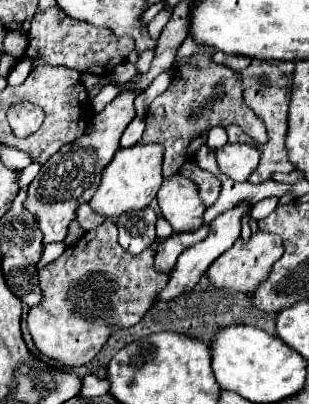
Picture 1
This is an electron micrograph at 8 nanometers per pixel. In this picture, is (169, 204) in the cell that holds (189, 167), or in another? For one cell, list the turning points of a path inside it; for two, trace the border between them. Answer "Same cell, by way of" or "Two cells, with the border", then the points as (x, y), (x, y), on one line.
Two cells, with the border (180, 171), (180, 174), (183, 174), (196, 184), (201, 201), (207, 207)

